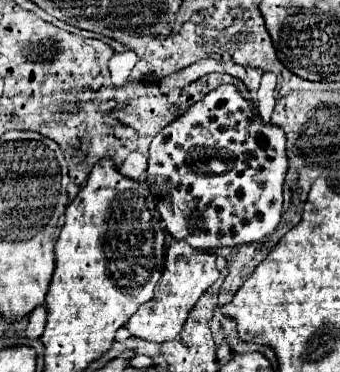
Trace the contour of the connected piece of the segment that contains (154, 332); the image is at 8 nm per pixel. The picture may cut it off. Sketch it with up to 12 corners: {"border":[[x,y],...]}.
{"border":[[174,241],[130,337],[164,343],[218,279],[216,255]]}

